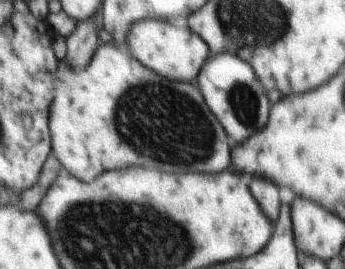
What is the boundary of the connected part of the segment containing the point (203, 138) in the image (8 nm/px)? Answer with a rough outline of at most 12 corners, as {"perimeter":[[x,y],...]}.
{"perimeter":[[103,42],[58,69],[54,155],[89,182],[222,173],[196,81]]}

